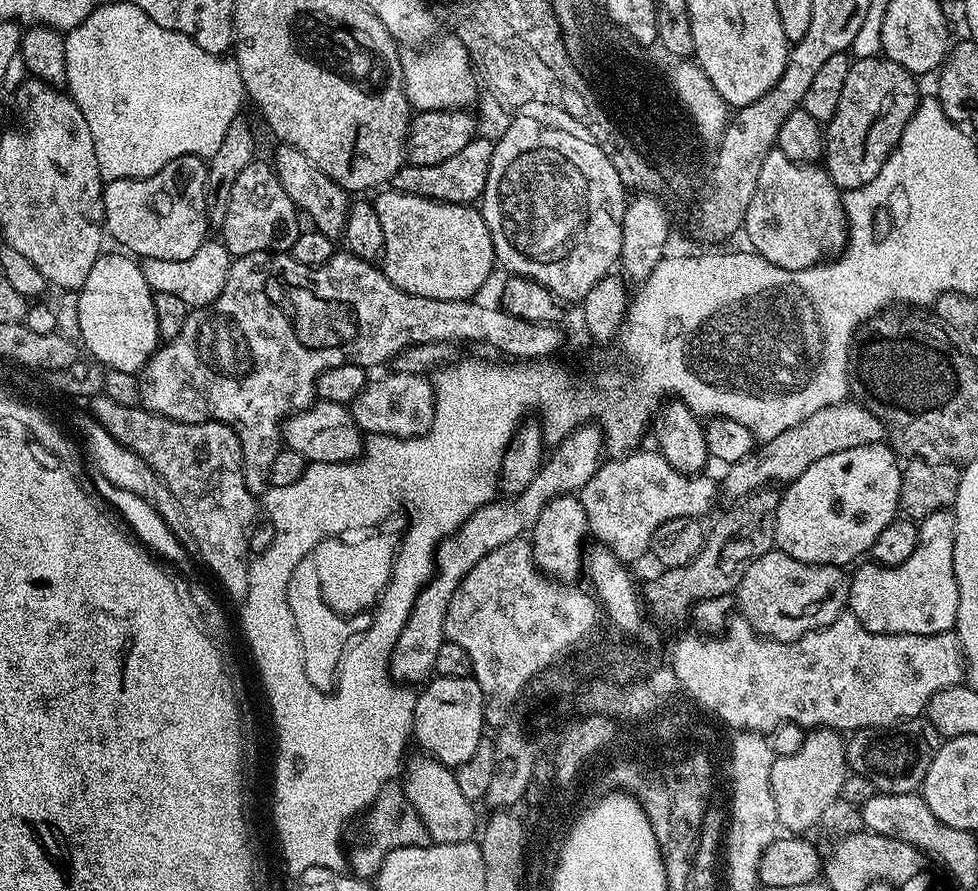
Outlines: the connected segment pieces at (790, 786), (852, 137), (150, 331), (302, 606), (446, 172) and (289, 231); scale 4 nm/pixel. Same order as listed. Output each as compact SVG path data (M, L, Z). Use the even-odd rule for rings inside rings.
M814 728L805 735L802 746L794 754L786 754L773 759L770 779L776 790L779 804L780 827L788 834L804 834L807 828L812 828L832 808L832 803L840 800L842 782L850 775L846 750L846 740L834 728Z
M883 55L853 59L842 86L842 98L838 98L838 110L826 122L822 145L822 167L828 171L828 177L841 190L851 190L866 186L882 170L886 158L898 146L910 118L920 105L922 93L916 85L917 77L907 72L898 62L885 60Z
M116 252L110 253L109 256L108 253L102 254L96 259L94 266L90 266L90 274L86 274L86 282L78 289L77 296L80 297L76 300L76 324L80 327L80 338L78 337L79 343L83 345L87 353L92 356L97 363L113 372L131 372L136 374L144 367L145 362L156 353L156 349L161 343L161 338L158 334L158 318L156 317L156 311L154 310L154 293L152 287L146 282L146 278L140 269L140 264L137 263L131 255L123 255L124 256L119 256Z
M313 555L302 558L298 565L294 566L287 587L287 604L294 617L299 641L302 642L303 665L306 669L307 681L320 692L328 693L337 682L339 669L351 641L351 634L363 633L364 629L370 627L372 615L369 611L360 612L346 619L329 607L321 594L317 562Z
M484 134L477 135L475 140L466 142L466 150L454 154L454 158L446 158L446 162L438 162L434 166L418 166L405 163L394 174L390 184L395 191L425 196L431 200L441 200L447 204L475 205L484 195L486 178L490 174L490 158L493 141L487 140Z
M253 158L250 166L238 174L230 190L230 202L226 202L226 218L222 225L222 242L228 255L235 258L259 252L287 253L300 236L296 203L282 190L276 169L261 158Z

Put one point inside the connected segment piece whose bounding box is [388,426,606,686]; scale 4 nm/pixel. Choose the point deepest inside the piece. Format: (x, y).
(570, 464)

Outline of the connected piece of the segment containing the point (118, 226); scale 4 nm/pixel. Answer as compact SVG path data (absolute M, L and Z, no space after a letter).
M201 157L174 158L158 174L141 180L110 180L104 184L106 232L125 244L133 257L185 260L209 239L208 207L204 201L208 165Z

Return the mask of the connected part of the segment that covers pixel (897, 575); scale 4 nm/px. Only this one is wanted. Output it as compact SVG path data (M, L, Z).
M945 510L943 512L935 512L927 518L919 521L920 541L914 550L914 554L910 554L910 558L906 558L906 562L902 562L893 568L886 568L883 564L875 562L861 563L855 573L851 573L848 582L848 607L847 611L854 613L858 618L858 622L862 622L862 626L866 626L866 630L871 632L885 632L886 634L922 634L923 636L933 636L934 634L942 634L955 629L956 619L958 618L958 582L954 578L954 538L956 537L956 514L955 511Z

